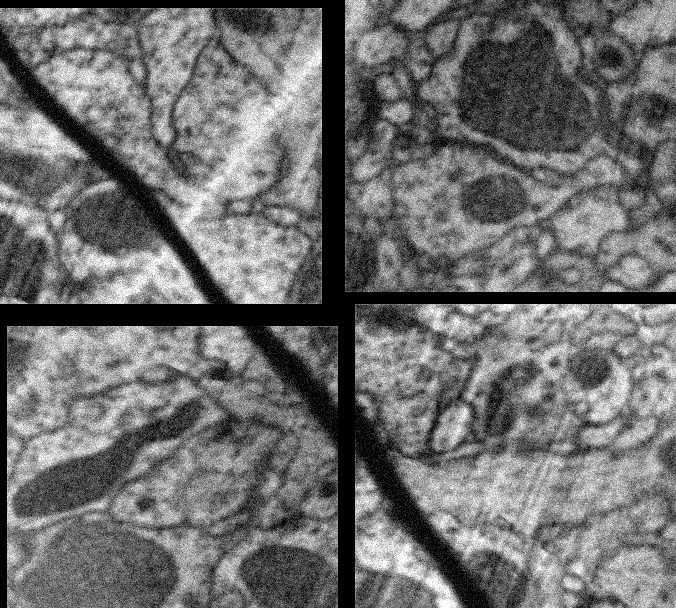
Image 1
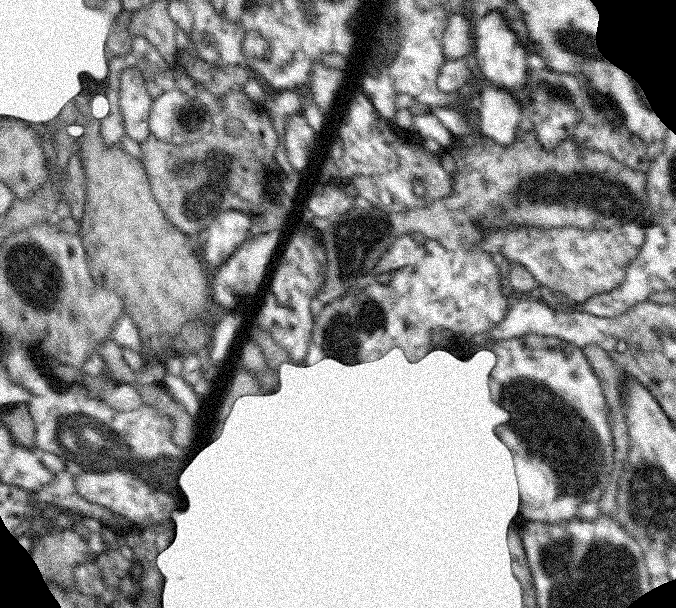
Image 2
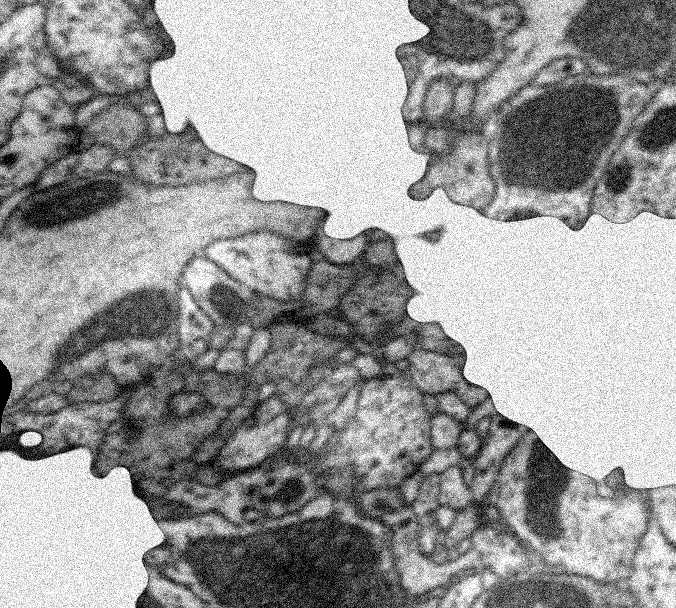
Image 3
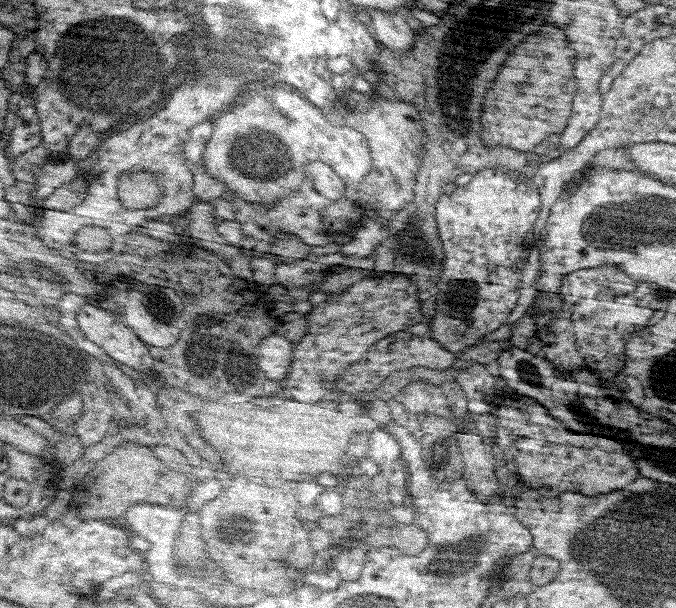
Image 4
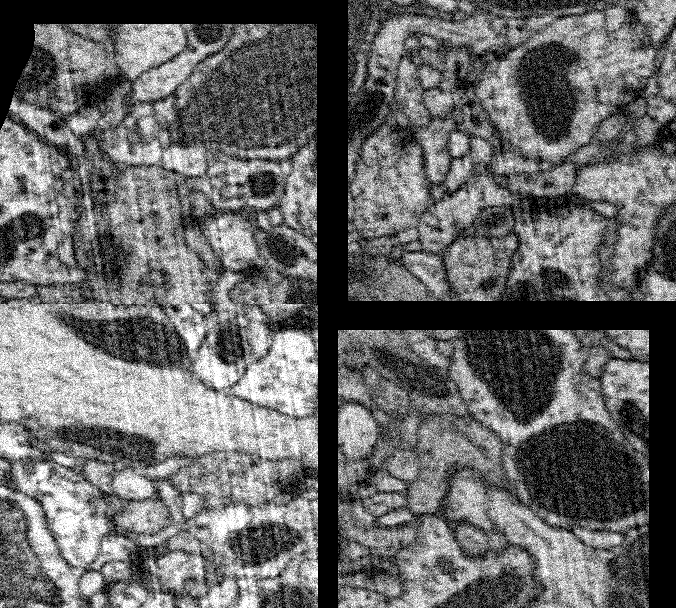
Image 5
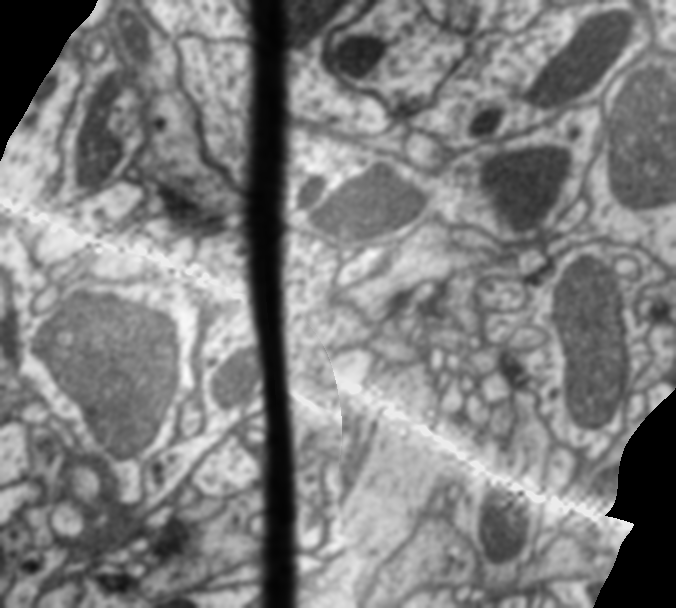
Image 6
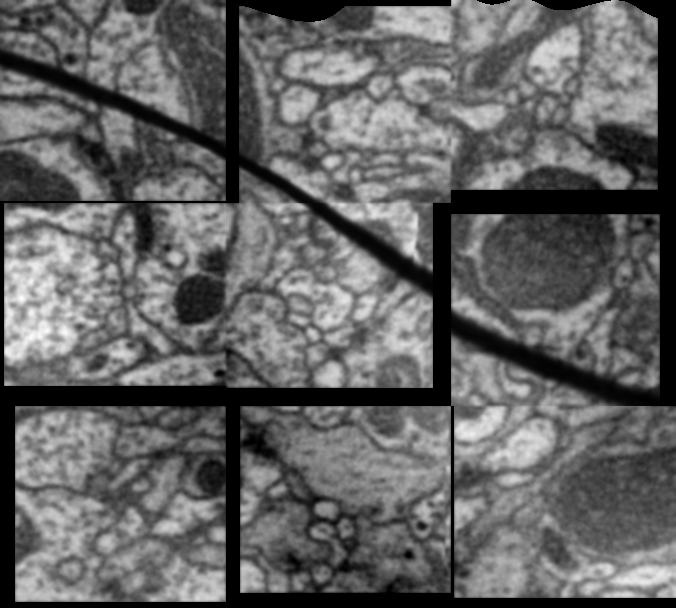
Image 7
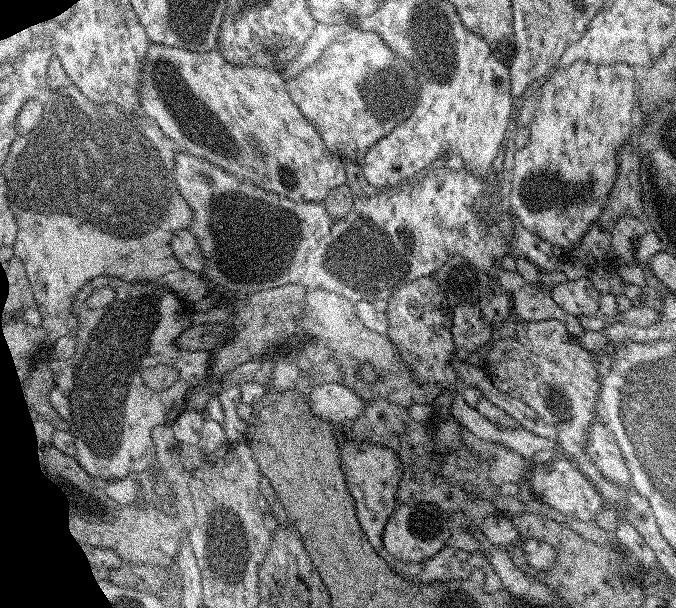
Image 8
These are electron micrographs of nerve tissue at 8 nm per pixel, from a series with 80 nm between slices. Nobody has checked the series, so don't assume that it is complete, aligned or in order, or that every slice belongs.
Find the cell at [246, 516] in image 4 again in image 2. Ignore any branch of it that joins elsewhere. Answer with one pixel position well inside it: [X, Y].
[44, 290]

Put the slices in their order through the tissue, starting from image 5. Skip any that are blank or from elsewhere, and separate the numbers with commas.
5, 3, 8, 6, 1, 2, 4, 7

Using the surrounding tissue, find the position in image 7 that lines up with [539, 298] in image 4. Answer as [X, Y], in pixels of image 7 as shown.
[106, 278]

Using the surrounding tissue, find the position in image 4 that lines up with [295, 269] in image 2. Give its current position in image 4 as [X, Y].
[400, 303]

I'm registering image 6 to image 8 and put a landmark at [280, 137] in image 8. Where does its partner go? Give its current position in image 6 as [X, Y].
[485, 85]

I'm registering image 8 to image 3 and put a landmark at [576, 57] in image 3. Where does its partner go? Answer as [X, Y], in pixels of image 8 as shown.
[162, 230]

